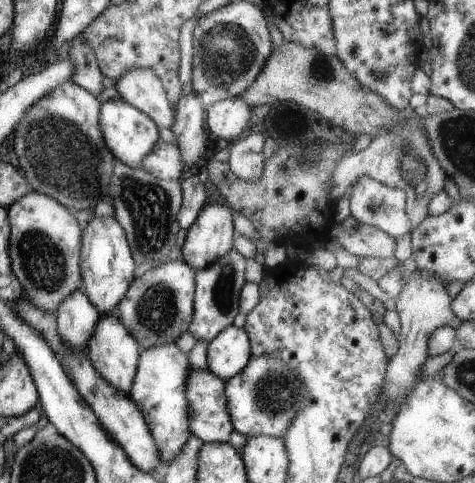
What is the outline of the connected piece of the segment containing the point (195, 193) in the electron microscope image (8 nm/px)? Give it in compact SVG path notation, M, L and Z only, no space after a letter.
M195 170L181 179L180 186L182 187L182 206L178 210L177 219L180 228L188 230L196 222L198 214L207 204L207 188Z

